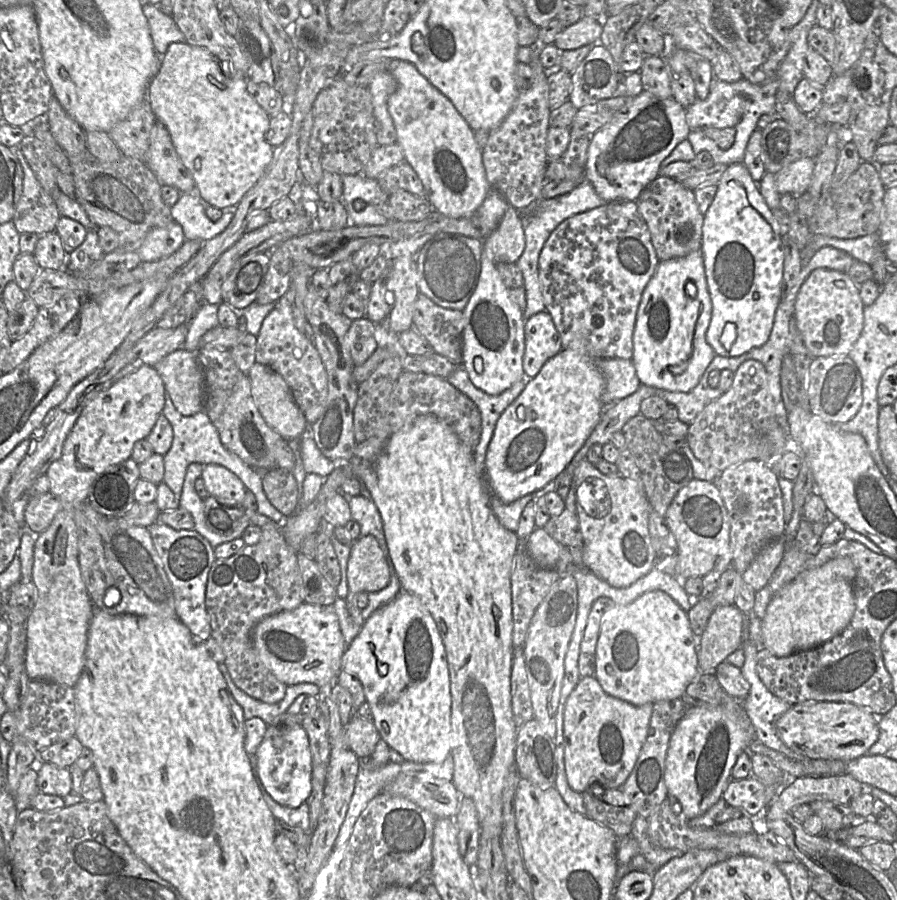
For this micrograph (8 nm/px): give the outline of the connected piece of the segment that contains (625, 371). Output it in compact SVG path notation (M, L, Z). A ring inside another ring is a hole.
M598 358L598 367L605 379L604 407L632 395L641 385L631 359Z

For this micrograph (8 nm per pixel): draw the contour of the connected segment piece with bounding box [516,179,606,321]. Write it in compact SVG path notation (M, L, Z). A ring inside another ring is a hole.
M583 179L573 190L558 197L540 198L527 206L526 215L523 215L522 222L525 234L525 249L516 262L521 270L525 291L526 291L526 309L523 312L524 319L527 321L534 314L546 310L544 297L542 293L541 282L539 278L539 257L541 251L556 227L565 219L588 210L600 207L606 202L597 194L593 185L586 179Z

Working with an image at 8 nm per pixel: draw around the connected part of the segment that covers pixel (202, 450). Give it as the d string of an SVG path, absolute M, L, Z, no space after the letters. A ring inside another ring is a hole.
M165 391L165 404L162 413L169 420L173 429L171 448L164 455L163 482L173 491L177 500L180 500L186 471L191 463L200 463L202 465L218 464L236 474L244 483L246 489L249 489L255 495L257 500L257 512L259 514L271 518L278 524L284 523L286 516L269 502L264 492L262 472L248 466L237 455L223 446L218 430L205 411L200 411L193 416L183 416L177 411L169 394Z

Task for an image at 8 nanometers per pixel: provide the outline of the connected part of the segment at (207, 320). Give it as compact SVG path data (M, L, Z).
M200 303L198 309L187 323L188 333L183 349L191 352L199 351L202 336L207 331L220 325L218 308L218 304Z

